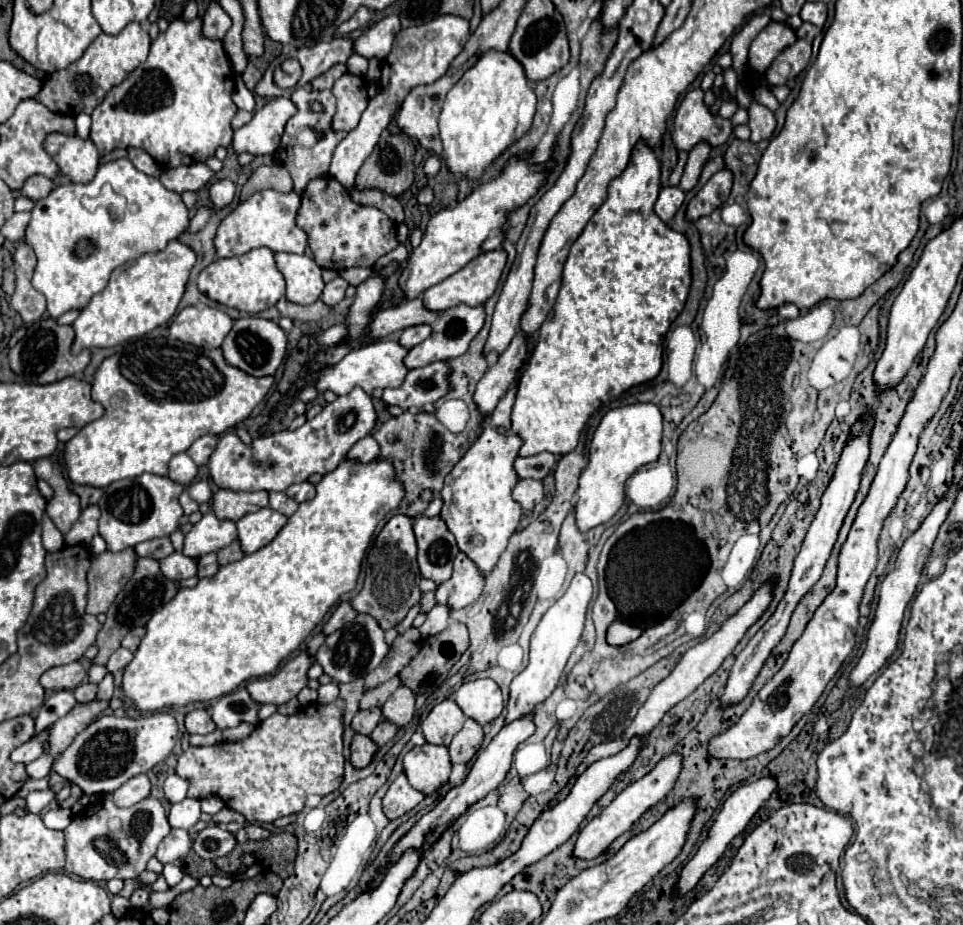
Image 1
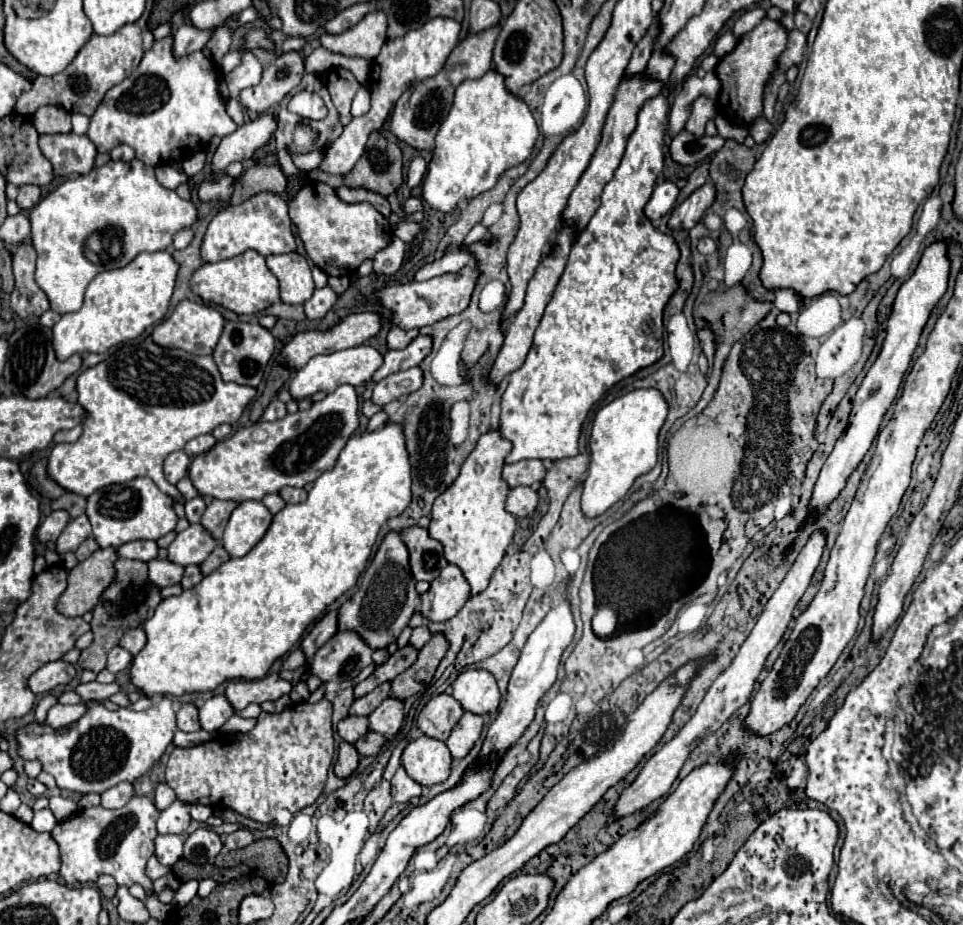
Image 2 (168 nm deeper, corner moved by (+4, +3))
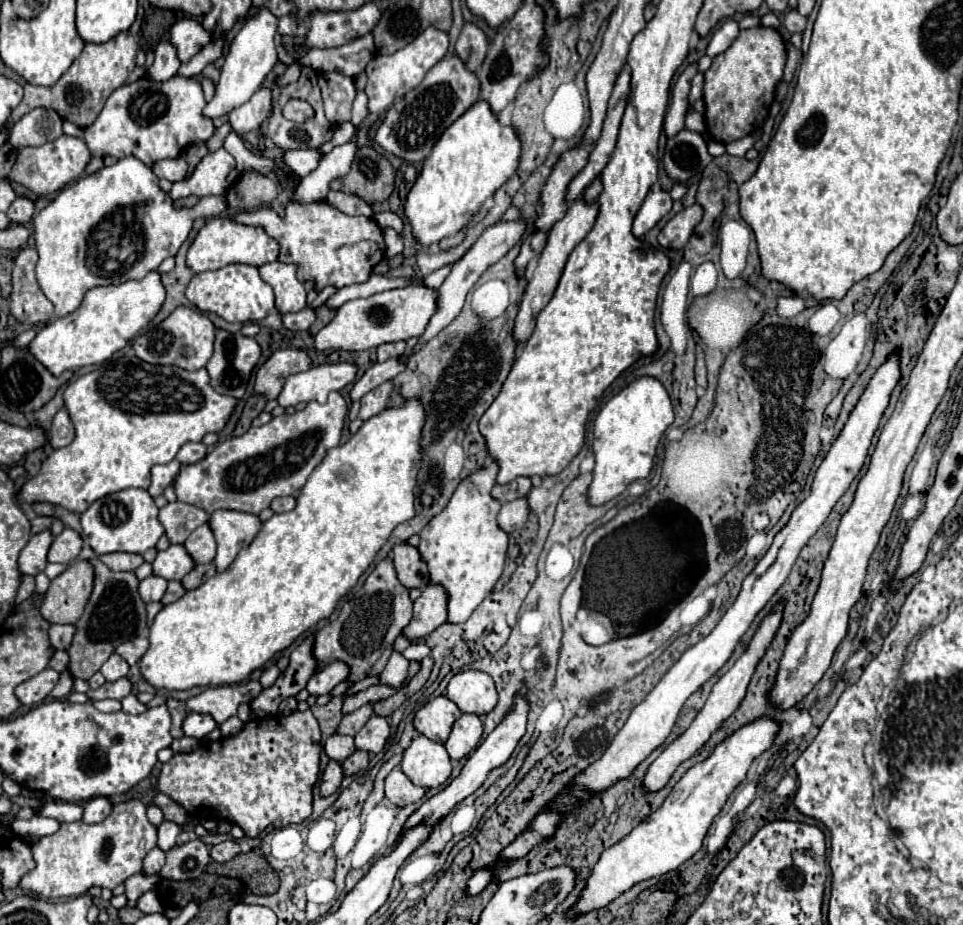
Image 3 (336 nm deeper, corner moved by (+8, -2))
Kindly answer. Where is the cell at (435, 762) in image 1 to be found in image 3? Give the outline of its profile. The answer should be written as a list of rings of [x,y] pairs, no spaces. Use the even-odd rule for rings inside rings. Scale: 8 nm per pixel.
[[[420,735],[404,751],[402,771],[414,785],[440,787],[450,777],[452,765],[442,743]]]

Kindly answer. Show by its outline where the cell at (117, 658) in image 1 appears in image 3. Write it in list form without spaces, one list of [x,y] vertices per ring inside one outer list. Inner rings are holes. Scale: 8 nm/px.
[[[112,653],[112,655],[108,657],[108,661],[102,665],[100,673],[106,677],[106,681],[118,681],[118,679],[126,677],[128,669],[130,669],[130,667],[128,667],[128,663],[126,663],[120,655]]]

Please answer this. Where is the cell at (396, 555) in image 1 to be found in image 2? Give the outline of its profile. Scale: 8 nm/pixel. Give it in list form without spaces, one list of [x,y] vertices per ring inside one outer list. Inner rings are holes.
[[[398,532],[386,534],[376,556],[362,576],[358,592],[338,610],[338,632],[356,632],[372,650],[386,648],[398,640],[400,632],[408,626],[408,620],[418,610],[420,594],[416,592],[416,580],[410,574],[408,550]]]

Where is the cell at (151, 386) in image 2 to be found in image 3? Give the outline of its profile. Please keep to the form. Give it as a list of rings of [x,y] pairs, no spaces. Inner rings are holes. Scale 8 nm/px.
[[[126,345],[126,349],[120,349],[118,353],[114,353],[106,363],[102,363],[98,369],[94,369],[92,373],[88,375],[82,375],[78,379],[74,379],[66,391],[64,391],[64,403],[68,407],[68,413],[70,413],[70,419],[76,427],[76,439],[68,445],[68,447],[62,447],[62,449],[56,449],[50,453],[50,457],[42,463],[42,469],[40,473],[34,477],[34,479],[28,479],[20,491],[20,501],[24,503],[34,503],[34,501],[46,501],[46,503],[54,503],[54,505],[62,505],[74,513],[82,513],[86,511],[96,499],[108,495],[108,493],[116,493],[116,491],[122,491],[122,489],[128,489],[128,487],[142,487],[142,489],[148,489],[150,487],[150,469],[152,465],[156,463],[168,463],[176,457],[176,453],[180,451],[180,447],[188,441],[202,441],[202,437],[206,433],[220,433],[224,429],[224,425],[228,423],[230,415],[234,413],[236,409],[236,403],[238,399],[236,397],[226,397],[226,395],[220,395],[220,393],[214,393],[212,385],[210,385],[210,377],[206,373],[206,369],[198,369],[198,371],[186,371],[186,369],[178,369],[178,367],[172,367],[172,365],[150,365],[150,363],[144,363],[140,361],[136,355],[134,355],[134,349],[132,345]]]

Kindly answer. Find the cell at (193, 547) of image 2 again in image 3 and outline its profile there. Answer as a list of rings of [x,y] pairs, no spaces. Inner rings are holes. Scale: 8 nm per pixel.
[[[170,545],[166,551],[160,551],[154,559],[154,575],[160,575],[164,579],[182,579],[190,569],[194,569],[194,559],[190,553],[186,553],[184,545]]]

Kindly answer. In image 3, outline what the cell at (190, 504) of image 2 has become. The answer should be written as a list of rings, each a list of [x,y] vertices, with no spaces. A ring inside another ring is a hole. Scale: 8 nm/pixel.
[[[174,501],[160,509],[160,523],[166,529],[166,535],[170,537],[170,543],[184,543],[188,535],[206,523],[210,515],[204,509],[198,509],[196,505]]]

